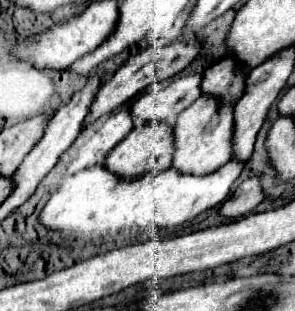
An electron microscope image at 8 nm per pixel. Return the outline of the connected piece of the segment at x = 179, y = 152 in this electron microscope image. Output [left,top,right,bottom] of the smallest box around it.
[173,97,233,175]

